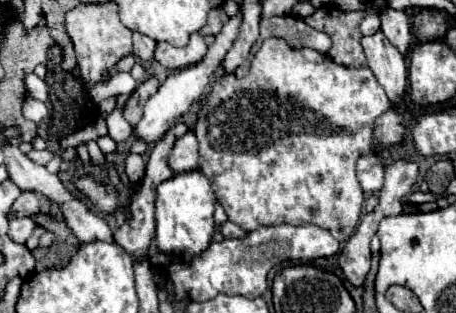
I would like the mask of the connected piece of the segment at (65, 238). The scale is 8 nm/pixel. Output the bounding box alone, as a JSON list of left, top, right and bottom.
[31,213,79,273]

